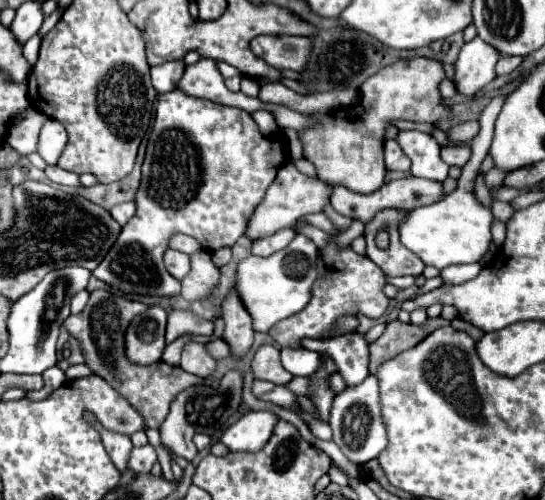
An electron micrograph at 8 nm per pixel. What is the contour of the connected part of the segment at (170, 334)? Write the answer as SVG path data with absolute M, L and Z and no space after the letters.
M173 310L167 322L167 344L183 334L213 334L213 322L205 322L191 310Z

